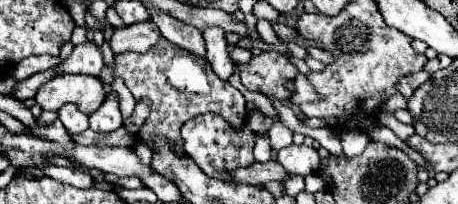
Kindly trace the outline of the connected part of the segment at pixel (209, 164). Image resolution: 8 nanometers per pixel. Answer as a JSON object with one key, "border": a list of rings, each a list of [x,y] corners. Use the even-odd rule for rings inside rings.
{"border":[[[214,113],[198,115],[182,125],[182,139],[186,153],[198,163],[198,167],[210,175],[210,177],[222,177],[228,175],[228,171],[248,167],[255,162],[252,157],[252,147],[255,145],[256,133],[250,131],[246,125],[240,129],[232,129],[222,117]]]}

